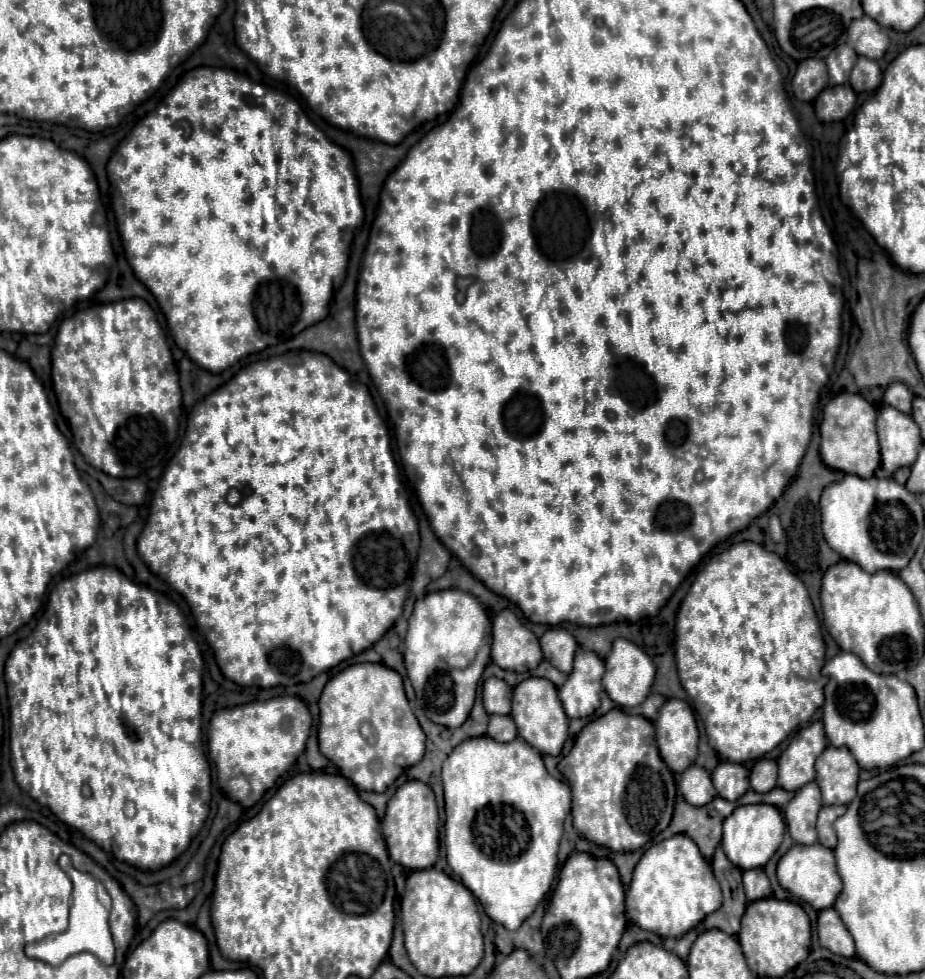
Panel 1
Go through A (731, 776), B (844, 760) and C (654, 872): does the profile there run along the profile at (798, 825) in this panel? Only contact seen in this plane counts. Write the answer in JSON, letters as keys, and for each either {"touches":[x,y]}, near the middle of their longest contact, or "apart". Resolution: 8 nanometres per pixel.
{"A":"apart","B":{"touches":[820,792]},"C":"apart"}

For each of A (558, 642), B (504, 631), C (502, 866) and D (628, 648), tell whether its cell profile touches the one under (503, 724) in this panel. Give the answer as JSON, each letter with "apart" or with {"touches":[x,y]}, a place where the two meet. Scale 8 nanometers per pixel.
{"A":"apart","B":"apart","C":{"touches":[498,740]},"D":"apart"}

